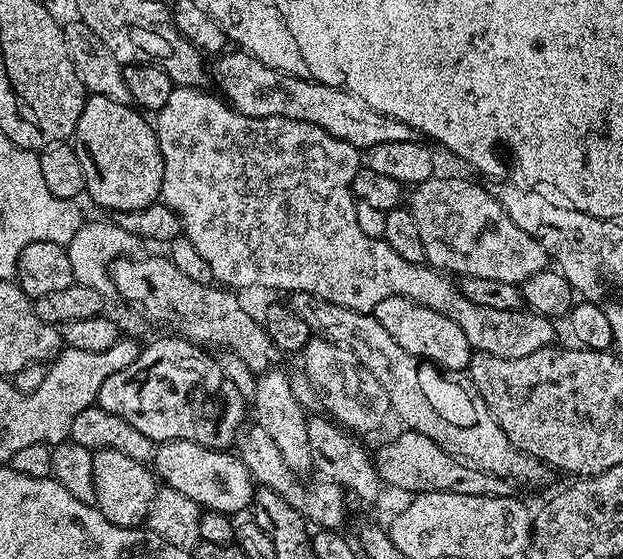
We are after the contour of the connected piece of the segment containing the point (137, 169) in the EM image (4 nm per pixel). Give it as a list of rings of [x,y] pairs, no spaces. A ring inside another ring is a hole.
[[[87,95],[86,105],[80,114],[80,122],[76,122],[76,130],[72,137],[72,146],[76,150],[76,158],[80,158],[80,166],[84,169],[85,195],[91,196],[110,214],[115,212],[131,212],[144,210],[155,203],[162,195],[164,182],[164,158],[160,154],[160,142],[153,123],[146,120],[137,107],[121,104],[112,98]]]

